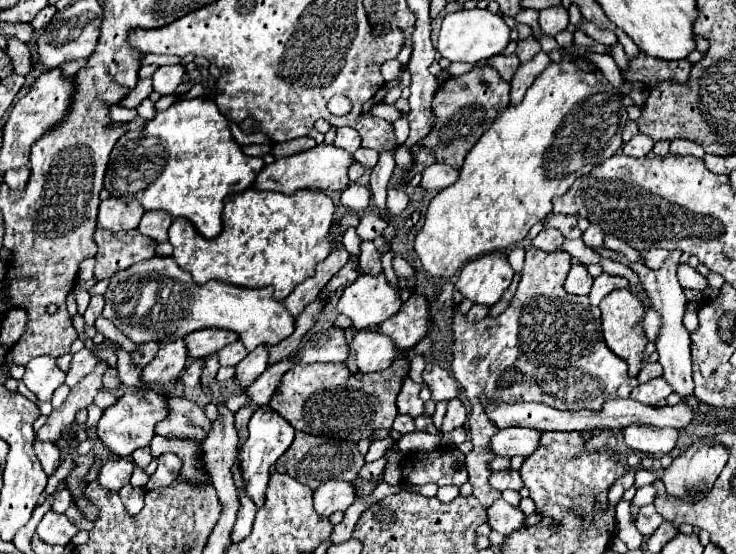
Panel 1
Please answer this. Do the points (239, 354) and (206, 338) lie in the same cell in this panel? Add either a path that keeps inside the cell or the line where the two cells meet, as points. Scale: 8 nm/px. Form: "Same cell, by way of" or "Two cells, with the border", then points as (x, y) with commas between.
Two cells, with the border (217, 354), (219, 351), (221, 351), (221, 349), (224, 349), (227, 345), (230, 345), (231, 343), (238, 341), (239, 339)

